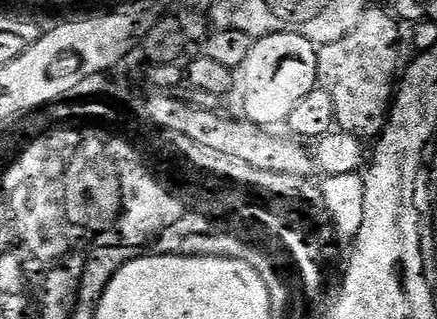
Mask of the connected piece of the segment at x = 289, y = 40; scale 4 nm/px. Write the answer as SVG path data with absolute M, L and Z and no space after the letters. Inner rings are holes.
M267 35L253 42L250 55L242 68L244 75L244 115L247 122L265 129L287 124L290 113L306 93L317 90L317 44L297 35Z

